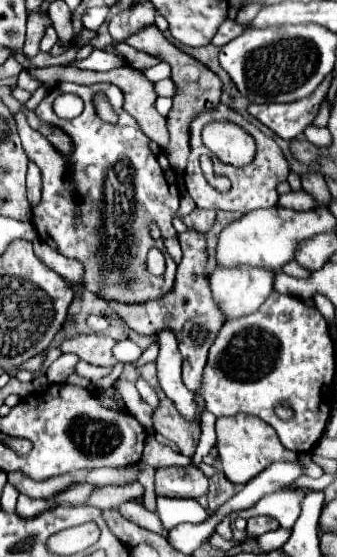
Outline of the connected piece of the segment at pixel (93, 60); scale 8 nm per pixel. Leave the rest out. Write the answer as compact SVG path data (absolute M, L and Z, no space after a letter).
M94 50L86 60L82 62L70 62L72 66L78 66L78 68L86 68L86 70L114 70L114 68L120 68L124 66L124 62L116 56L116 54L108 54L106 50Z

